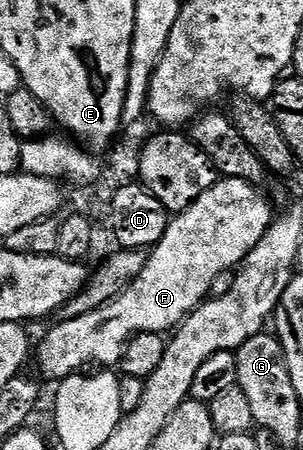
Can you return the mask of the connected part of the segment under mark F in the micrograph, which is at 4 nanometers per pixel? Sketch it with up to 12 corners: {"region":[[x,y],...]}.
{"region":[[221,178],[169,222],[102,309],[57,322],[45,380],[115,368],[168,333],[273,221],[257,184]]}

